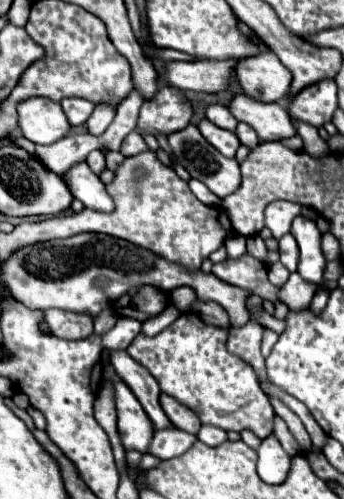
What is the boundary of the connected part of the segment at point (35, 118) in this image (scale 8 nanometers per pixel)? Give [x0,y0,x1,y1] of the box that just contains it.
[18,98,72,144]

